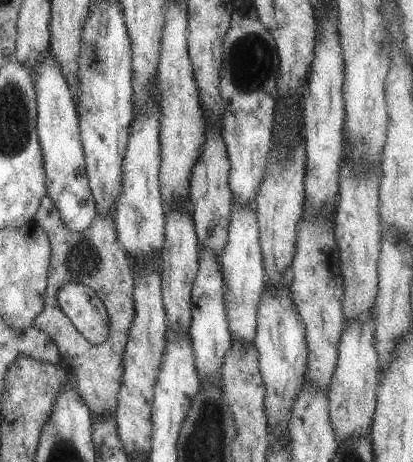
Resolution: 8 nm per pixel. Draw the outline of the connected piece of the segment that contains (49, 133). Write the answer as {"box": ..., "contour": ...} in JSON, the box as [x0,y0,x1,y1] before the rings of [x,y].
{"box":[33,55,97,232],"contour":[[[50,55],[37,67],[33,84],[37,115],[35,128],[42,154],[45,195],[53,201],[62,223],[69,232],[84,231],[93,222],[97,211],[85,172],[75,103],[60,68]]]}

